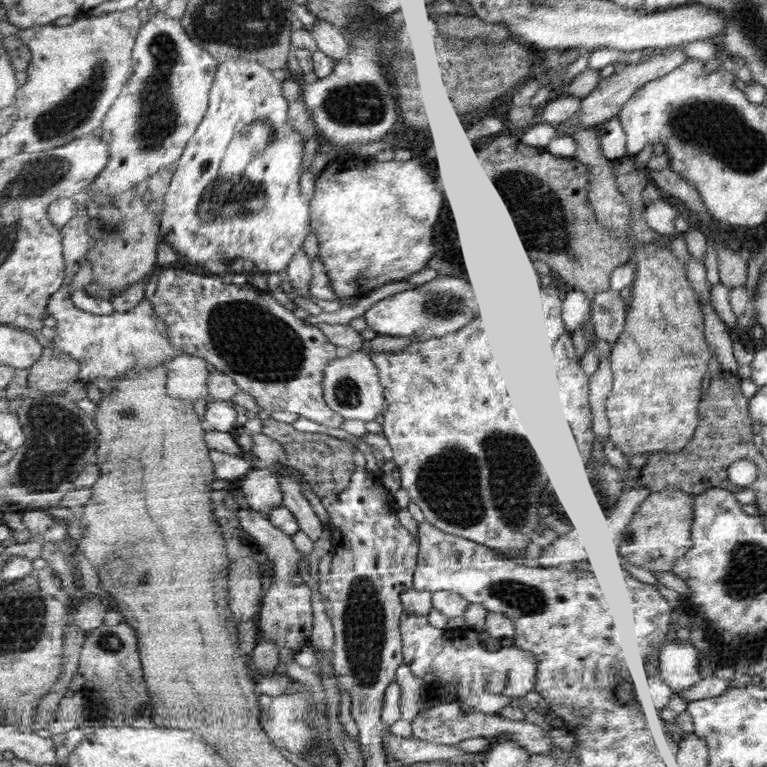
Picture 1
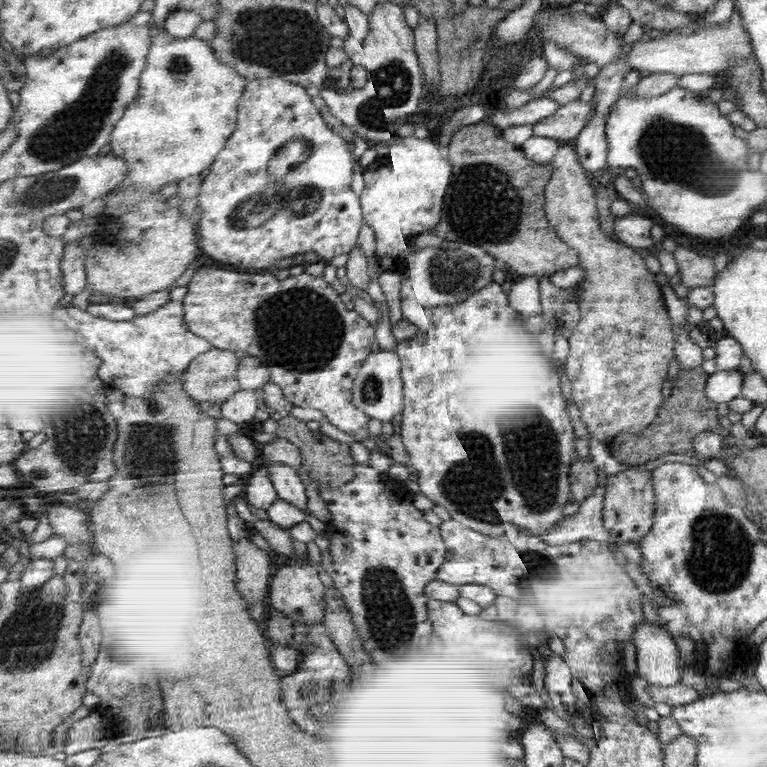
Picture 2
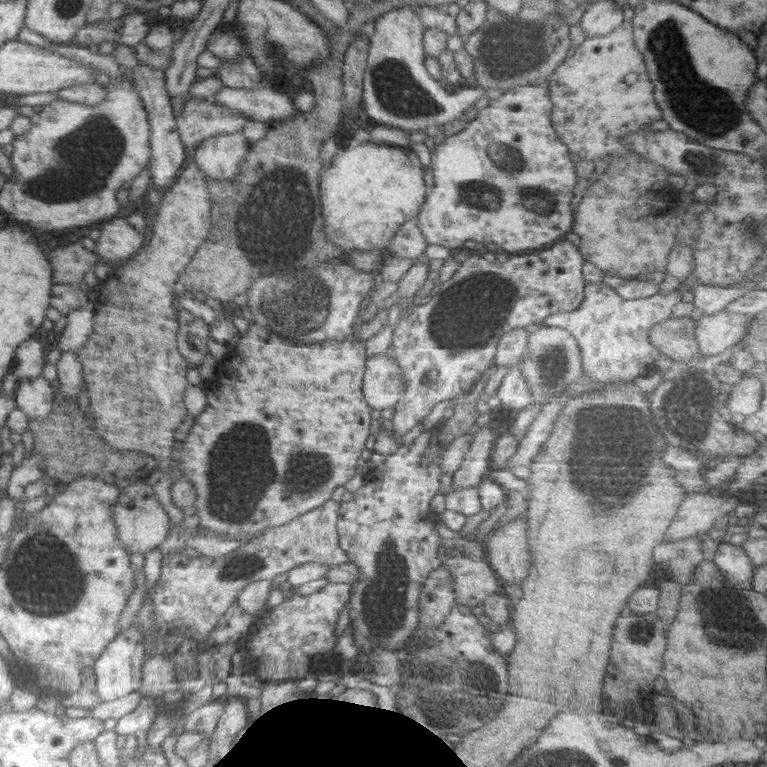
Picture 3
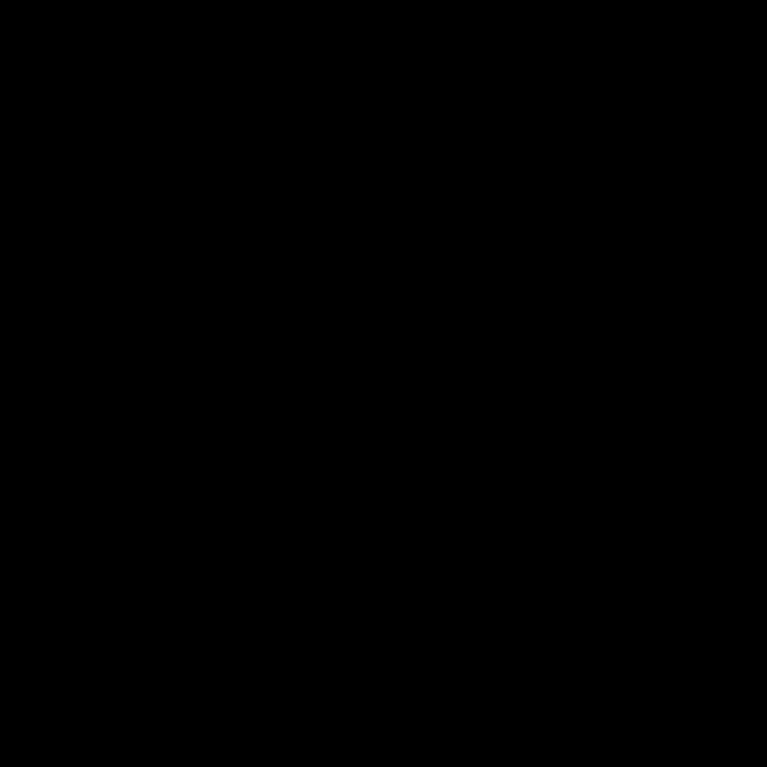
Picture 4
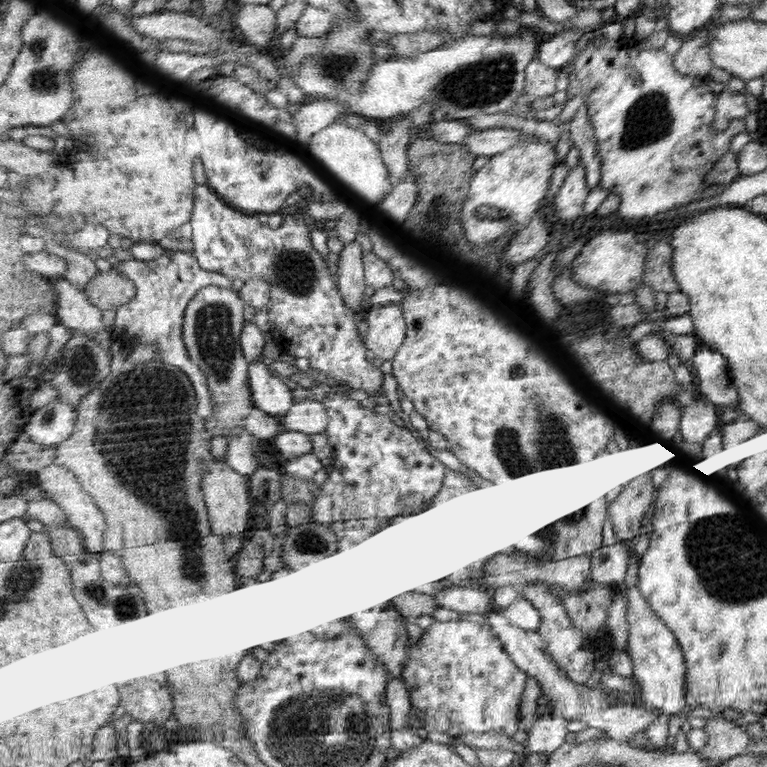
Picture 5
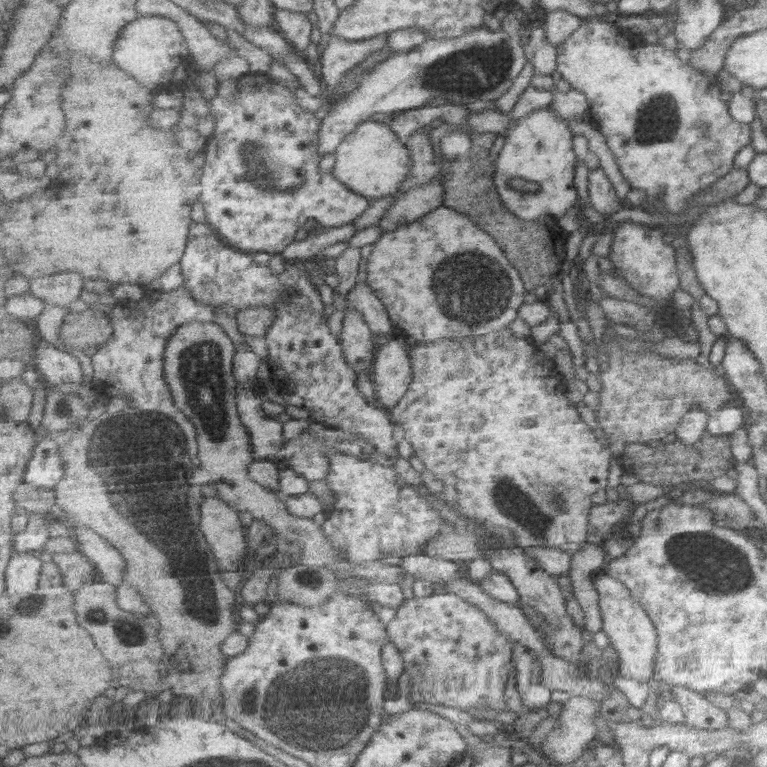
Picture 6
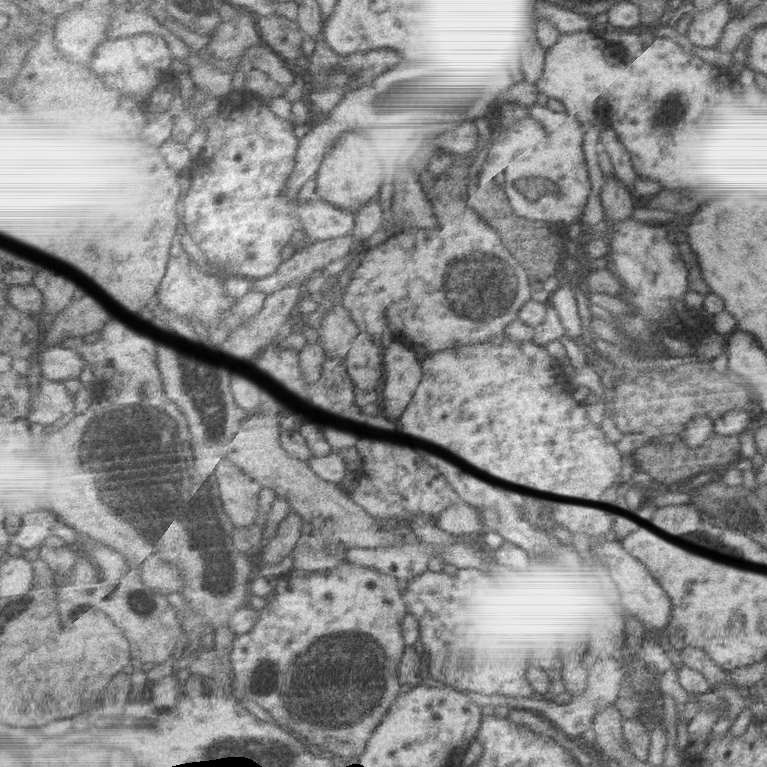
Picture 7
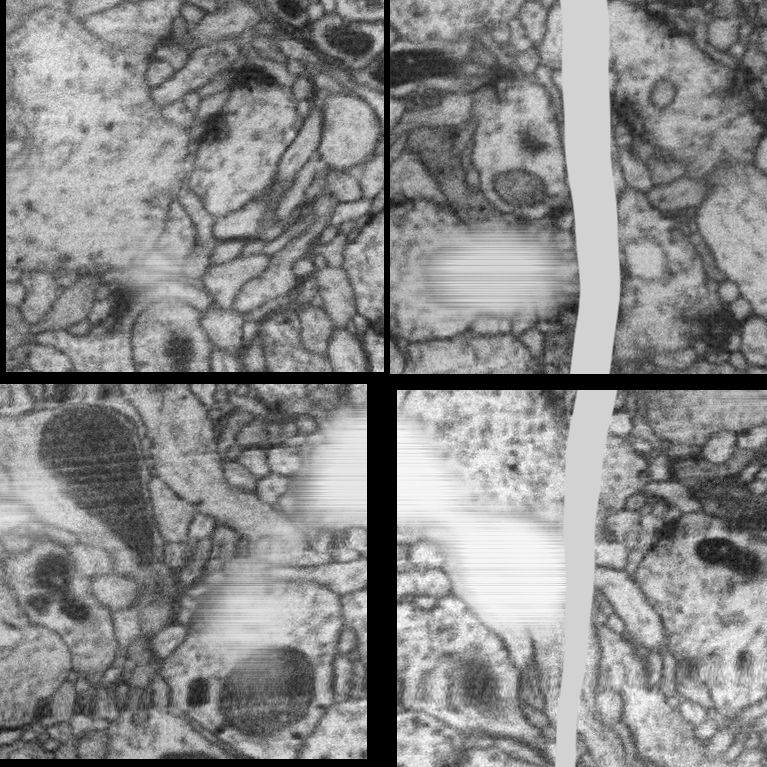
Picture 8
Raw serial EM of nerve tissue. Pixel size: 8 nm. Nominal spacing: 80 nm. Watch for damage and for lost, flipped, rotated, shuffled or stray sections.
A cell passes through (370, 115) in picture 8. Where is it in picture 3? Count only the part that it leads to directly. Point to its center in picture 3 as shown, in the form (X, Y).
(364, 194)

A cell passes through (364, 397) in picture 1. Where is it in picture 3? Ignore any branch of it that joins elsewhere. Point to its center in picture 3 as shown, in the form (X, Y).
(382, 385)

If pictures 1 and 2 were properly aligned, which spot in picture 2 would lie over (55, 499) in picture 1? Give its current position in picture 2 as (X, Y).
(84, 491)

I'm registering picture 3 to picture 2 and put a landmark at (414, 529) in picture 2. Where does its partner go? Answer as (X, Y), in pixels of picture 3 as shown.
(361, 513)

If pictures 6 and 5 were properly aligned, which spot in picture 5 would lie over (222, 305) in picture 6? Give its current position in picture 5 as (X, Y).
(229, 267)

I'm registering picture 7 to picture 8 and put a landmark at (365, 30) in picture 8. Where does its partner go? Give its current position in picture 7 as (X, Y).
(359, 58)

